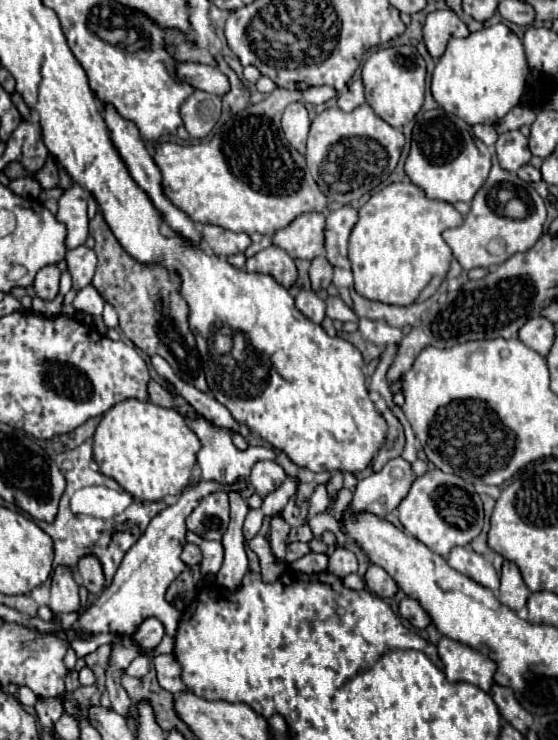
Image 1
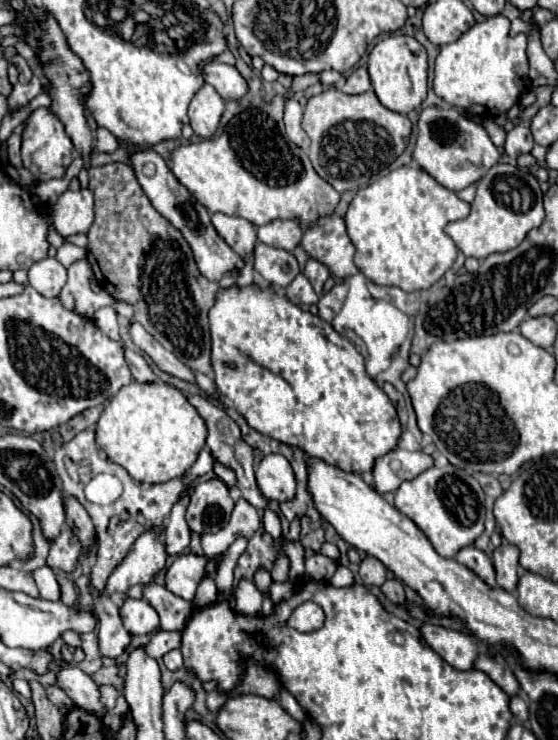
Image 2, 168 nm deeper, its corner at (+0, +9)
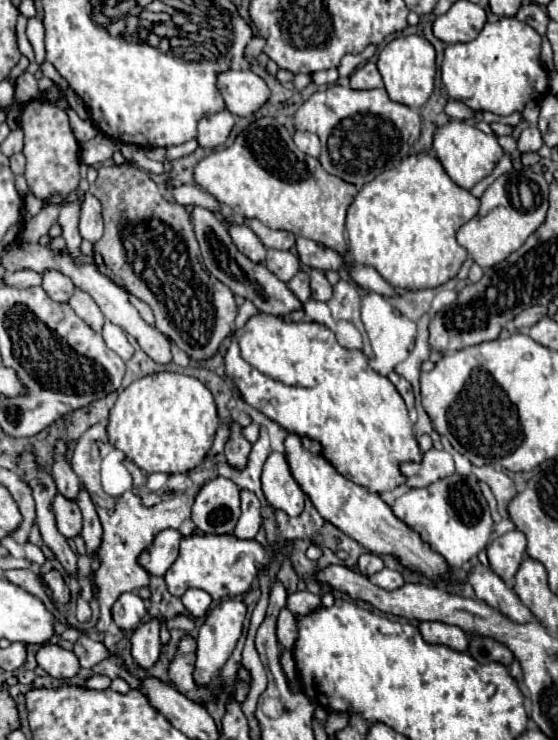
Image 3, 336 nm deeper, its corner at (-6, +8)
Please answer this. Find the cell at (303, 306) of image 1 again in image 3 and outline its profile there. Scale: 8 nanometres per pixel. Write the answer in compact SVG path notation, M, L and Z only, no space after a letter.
M299 271L287 285L289 285L289 289L297 295L297 299L299 299L301 303L305 303L305 301L311 299L311 291L309 291L309 275L307 275L305 271Z

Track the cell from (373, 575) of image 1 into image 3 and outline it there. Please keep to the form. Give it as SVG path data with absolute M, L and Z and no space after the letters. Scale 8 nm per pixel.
M363 553L359 557L357 565L359 565L361 575L373 575L373 573L377 573L377 571L381 571L385 567L383 561L381 561L381 557L375 555L375 553Z

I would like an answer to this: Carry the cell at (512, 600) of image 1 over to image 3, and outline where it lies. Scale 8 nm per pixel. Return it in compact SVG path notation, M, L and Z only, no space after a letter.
M517 529L495 537L489 545L487 545L487 557L489 557L489 565L491 569L503 579L503 581L511 581L513 575L519 569L519 563L523 561L523 553L525 553L525 535Z

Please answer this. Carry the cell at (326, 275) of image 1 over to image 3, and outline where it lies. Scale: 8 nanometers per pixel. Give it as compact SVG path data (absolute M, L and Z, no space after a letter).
M311 271L311 299L315 301L329 301L331 299L331 285L325 279L323 271Z

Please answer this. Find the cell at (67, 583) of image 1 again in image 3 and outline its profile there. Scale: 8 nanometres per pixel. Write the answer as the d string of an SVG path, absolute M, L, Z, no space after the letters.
M61 493L55 495L53 501L53 513L55 513L55 521L57 521L57 529L61 535L65 537L75 537L81 533L81 511L79 505L67 497L63 497Z

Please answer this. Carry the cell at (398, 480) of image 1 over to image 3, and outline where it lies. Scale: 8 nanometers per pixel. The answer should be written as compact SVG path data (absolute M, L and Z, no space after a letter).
M433 447L431 451L423 453L421 463L405 463L401 465L401 471L407 475L409 487L427 487L437 479L455 473L455 465L453 465L453 457L447 451Z

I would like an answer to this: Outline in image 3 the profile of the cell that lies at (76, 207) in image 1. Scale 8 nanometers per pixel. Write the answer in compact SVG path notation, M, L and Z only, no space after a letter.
M87 193L83 209L81 209L81 223L79 223L81 237L95 243L103 235L103 219L101 219L101 203Z

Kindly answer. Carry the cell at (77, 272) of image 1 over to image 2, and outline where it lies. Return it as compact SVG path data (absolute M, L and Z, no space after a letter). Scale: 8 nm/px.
M81 258L77 260L77 264L69 268L69 280L59 294L59 300L67 310L73 310L85 318L93 318L93 312L101 306L115 304L115 298L111 298L109 294L95 294L89 288L91 278L93 278L91 266L87 258Z

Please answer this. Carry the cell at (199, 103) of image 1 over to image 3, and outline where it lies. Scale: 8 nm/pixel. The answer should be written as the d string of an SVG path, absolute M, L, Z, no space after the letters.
M227 109L209 117L203 117L199 121L199 135L197 135L197 143L203 149L215 149L219 145L223 145L231 133L235 125L235 115L229 113Z

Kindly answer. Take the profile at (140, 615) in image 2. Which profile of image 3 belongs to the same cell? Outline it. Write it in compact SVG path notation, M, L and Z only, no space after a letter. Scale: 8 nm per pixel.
M123 593L111 607L111 615L119 629L133 631L147 615L147 607L137 593Z

